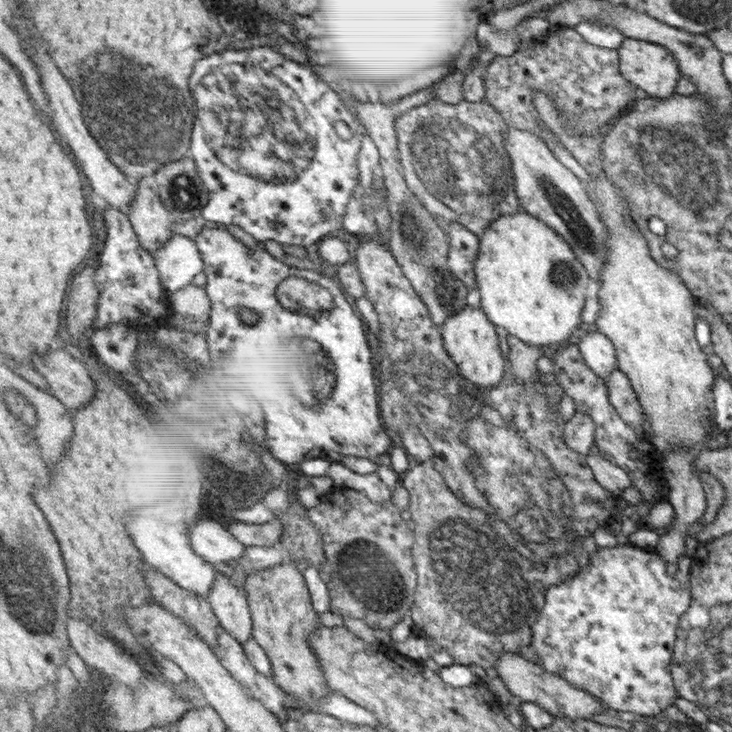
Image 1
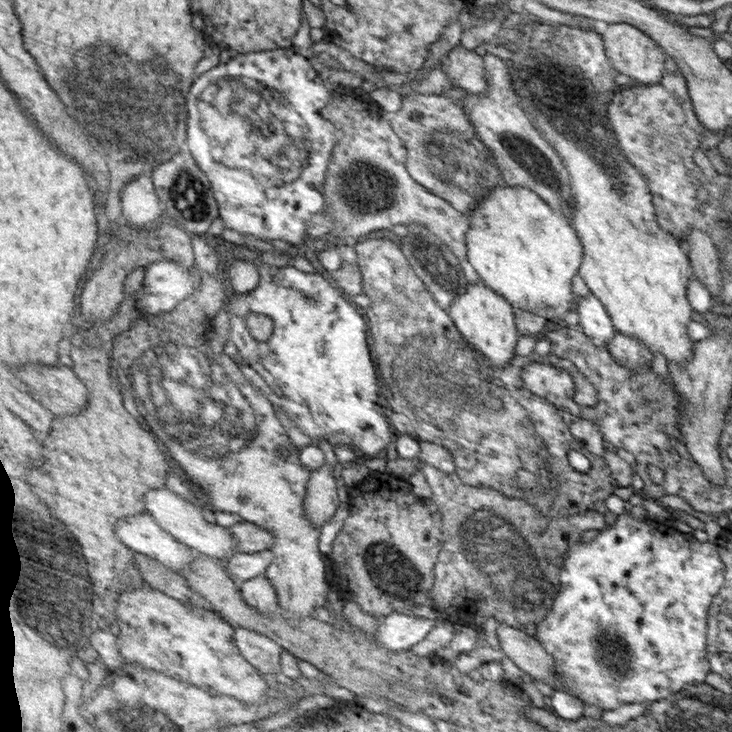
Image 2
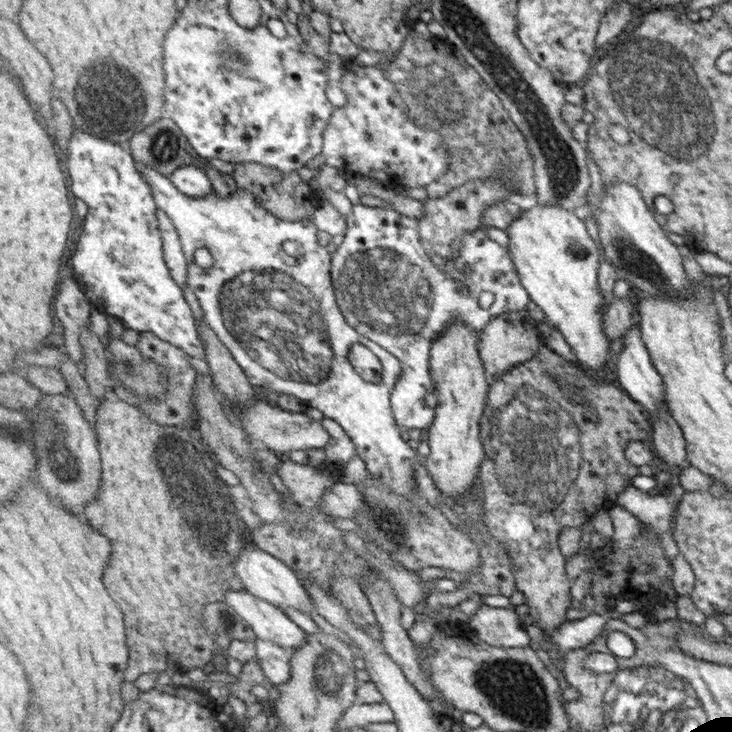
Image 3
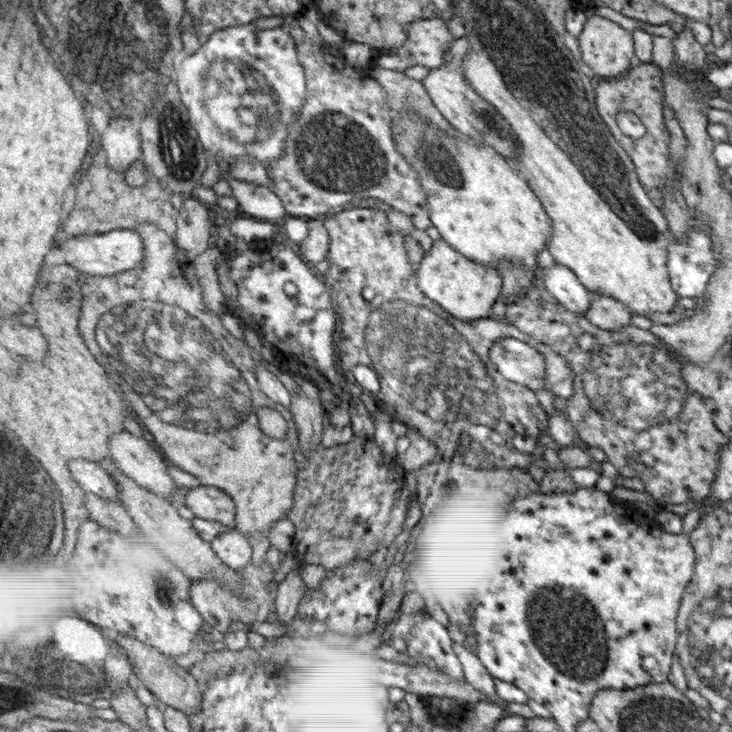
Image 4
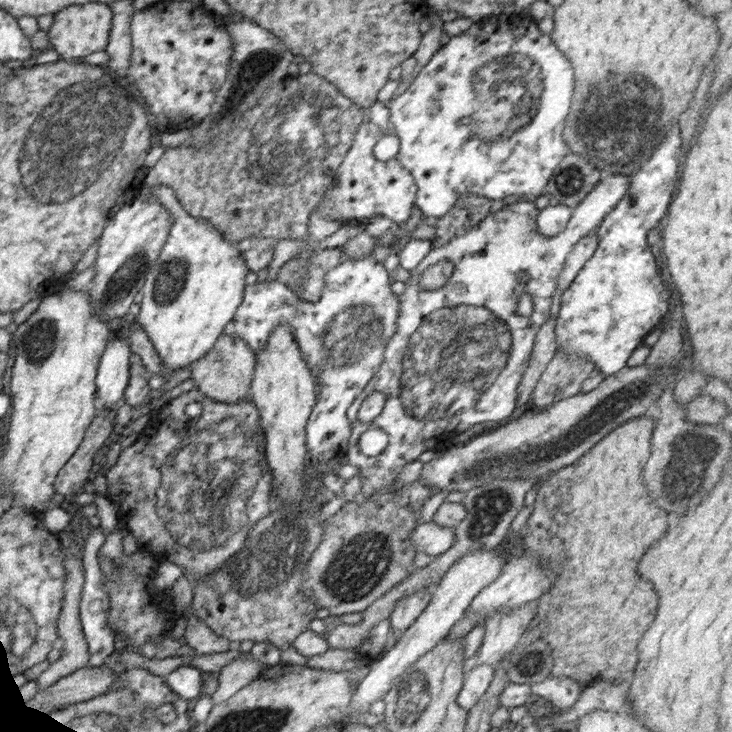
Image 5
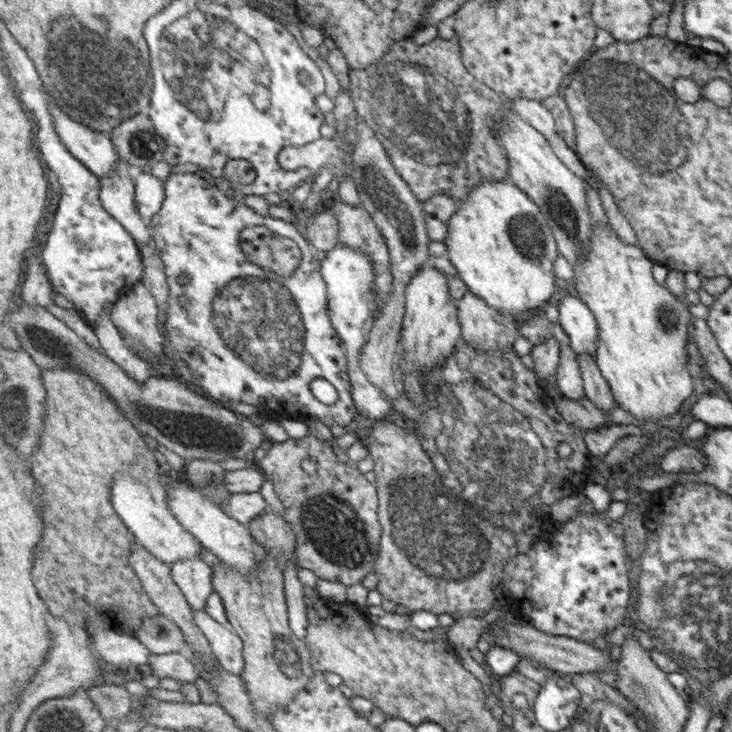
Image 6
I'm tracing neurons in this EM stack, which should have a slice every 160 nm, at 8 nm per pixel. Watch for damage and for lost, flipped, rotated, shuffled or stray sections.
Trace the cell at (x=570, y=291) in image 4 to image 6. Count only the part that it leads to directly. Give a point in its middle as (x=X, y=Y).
(x=580, y=322)

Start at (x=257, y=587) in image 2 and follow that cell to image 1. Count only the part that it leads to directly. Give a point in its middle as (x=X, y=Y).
(x=230, y=603)

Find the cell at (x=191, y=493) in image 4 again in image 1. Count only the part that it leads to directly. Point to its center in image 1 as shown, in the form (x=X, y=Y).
(x=268, y=534)

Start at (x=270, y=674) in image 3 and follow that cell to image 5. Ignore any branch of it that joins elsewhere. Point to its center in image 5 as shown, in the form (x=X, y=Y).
(x=476, y=679)

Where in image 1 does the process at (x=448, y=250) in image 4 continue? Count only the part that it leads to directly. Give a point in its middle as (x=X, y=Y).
(x=471, y=337)

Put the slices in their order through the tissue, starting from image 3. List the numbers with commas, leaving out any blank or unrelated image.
3, 5, 6, 1, 2, 4

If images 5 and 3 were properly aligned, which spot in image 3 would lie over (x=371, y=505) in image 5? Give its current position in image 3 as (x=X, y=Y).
(x=369, y=461)

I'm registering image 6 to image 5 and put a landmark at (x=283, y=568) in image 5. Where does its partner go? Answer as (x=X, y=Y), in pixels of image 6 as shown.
(x=418, y=542)

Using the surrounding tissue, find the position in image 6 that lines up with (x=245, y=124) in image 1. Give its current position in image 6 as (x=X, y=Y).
(x=205, y=70)

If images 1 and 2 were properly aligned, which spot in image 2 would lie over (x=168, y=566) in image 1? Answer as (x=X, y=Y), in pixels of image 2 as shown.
(x=192, y=579)

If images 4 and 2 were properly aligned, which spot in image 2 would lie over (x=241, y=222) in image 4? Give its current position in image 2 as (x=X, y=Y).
(x=267, y=256)

